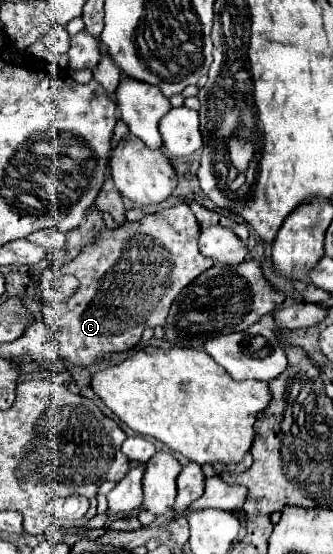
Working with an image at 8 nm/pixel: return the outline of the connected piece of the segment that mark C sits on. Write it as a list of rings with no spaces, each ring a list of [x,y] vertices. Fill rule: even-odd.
[[[178,204],[174,208],[148,214],[138,222],[128,222],[112,230],[100,230],[94,244],[84,246],[72,262],[60,266],[60,274],[72,274],[78,278],[78,290],[68,298],[46,298],[46,290],[42,290],[40,312],[46,326],[56,332],[60,356],[74,366],[88,368],[104,360],[108,354],[132,350],[140,342],[140,336],[146,328],[164,326],[168,308],[172,300],[180,294],[180,290],[214,264],[200,254],[198,236],[200,226],[188,204]]]

